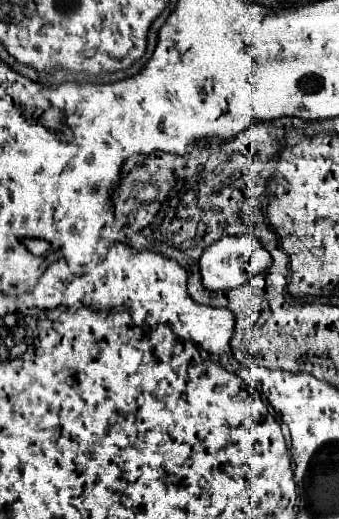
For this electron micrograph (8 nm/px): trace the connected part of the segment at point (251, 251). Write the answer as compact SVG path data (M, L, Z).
M253 233L245 235L225 235L207 247L199 259L199 273L201 283L205 289L219 291L219 289L233 289L243 285L249 277L263 273L267 267L271 267L271 255L265 251L261 241Z

